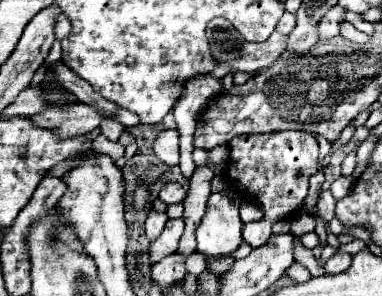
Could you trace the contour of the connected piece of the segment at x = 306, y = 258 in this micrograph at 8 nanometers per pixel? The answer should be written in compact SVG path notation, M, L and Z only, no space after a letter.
M294 236L294 260L298 264L302 264L304 268L308 268L308 272L312 276L324 276L324 270L314 270L316 266L316 258L314 258L314 252L312 248L306 248L302 242L300 242L300 236Z

